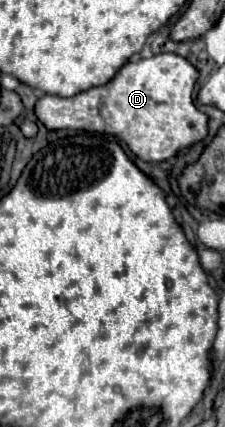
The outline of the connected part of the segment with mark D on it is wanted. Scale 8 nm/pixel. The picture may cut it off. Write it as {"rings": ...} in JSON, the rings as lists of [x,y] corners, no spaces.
{"rings":[[[157,54],[125,62],[107,86],[89,88],[71,98],[43,96],[33,112],[47,130],[83,130],[121,138],[145,162],[161,162],[207,136],[207,116],[193,104],[197,68],[177,54]]]}

